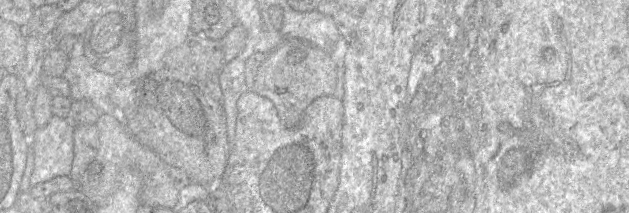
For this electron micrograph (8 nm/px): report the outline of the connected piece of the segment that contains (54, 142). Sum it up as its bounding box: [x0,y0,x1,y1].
[29,115,74,185]

